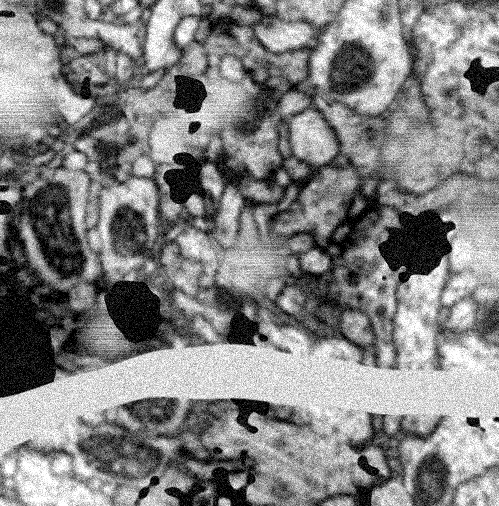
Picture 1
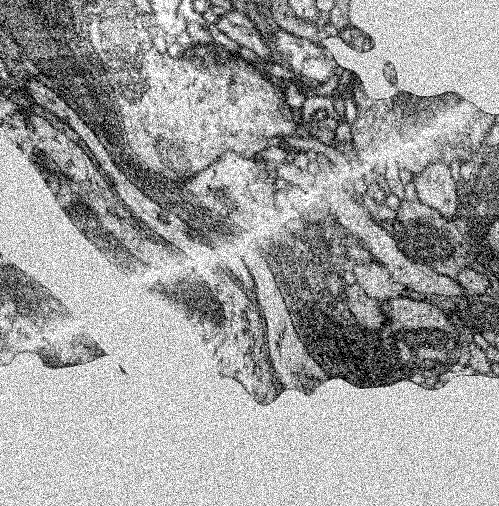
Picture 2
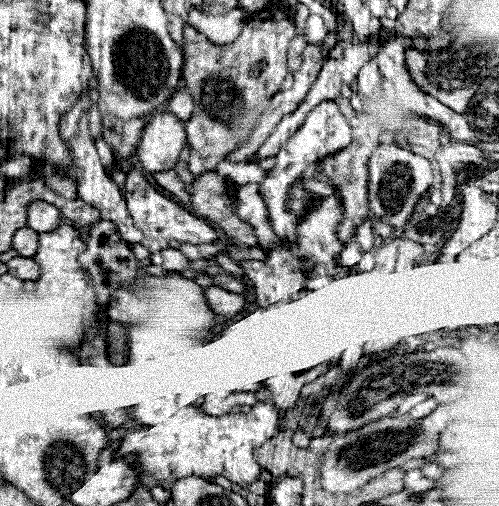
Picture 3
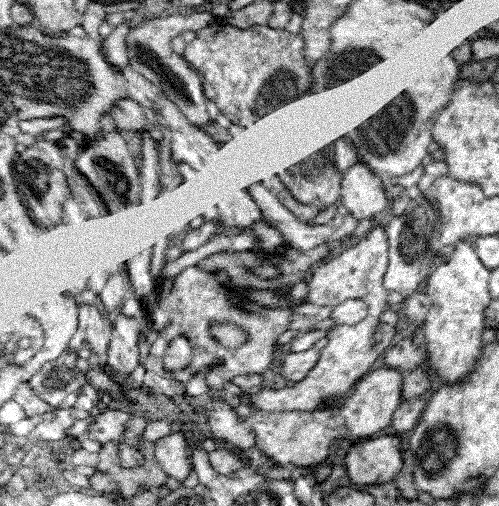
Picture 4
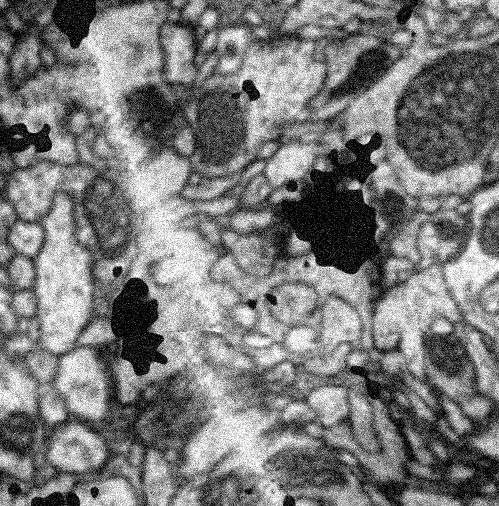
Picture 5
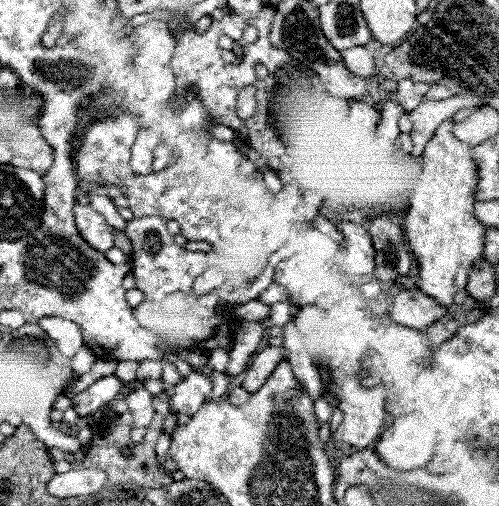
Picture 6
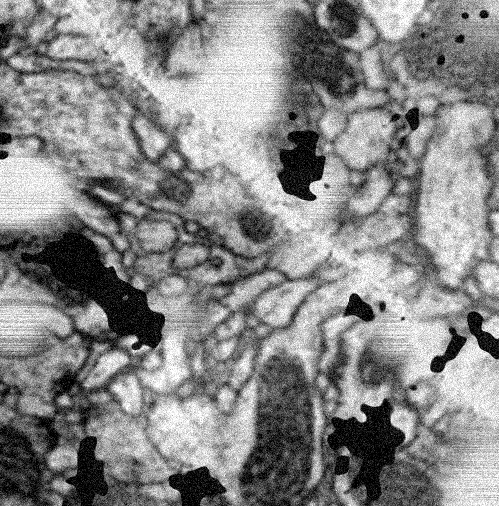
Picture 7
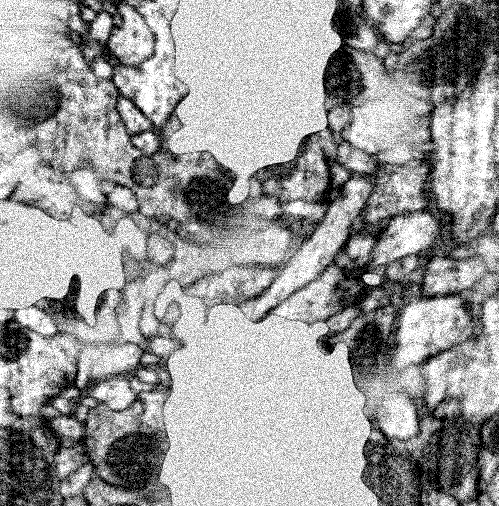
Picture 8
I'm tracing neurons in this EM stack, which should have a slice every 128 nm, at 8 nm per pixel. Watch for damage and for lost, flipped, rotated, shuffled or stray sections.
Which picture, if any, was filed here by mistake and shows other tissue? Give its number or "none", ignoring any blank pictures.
2

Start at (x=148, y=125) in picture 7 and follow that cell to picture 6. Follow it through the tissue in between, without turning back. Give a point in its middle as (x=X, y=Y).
(x=141, y=156)

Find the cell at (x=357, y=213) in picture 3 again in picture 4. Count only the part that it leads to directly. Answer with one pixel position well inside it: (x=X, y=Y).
(x=170, y=175)

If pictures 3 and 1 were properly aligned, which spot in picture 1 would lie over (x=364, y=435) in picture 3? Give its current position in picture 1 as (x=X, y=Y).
(x=131, y=438)

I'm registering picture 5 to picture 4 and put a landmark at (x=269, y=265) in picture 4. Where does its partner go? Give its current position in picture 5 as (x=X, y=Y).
(x=256, y=236)

